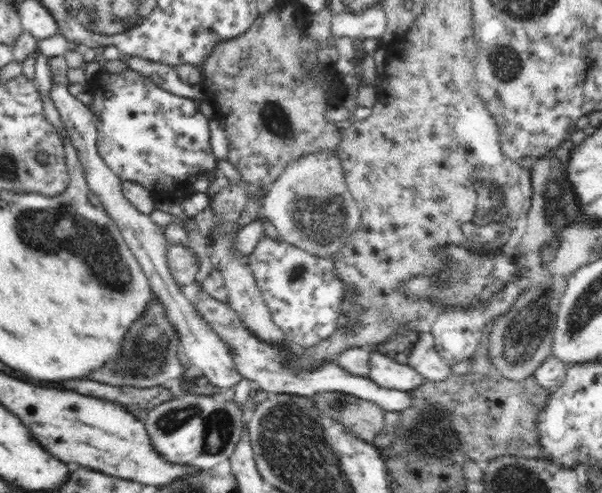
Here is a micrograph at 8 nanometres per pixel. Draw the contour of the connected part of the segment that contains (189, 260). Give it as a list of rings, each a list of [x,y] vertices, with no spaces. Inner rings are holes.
[[[175,244],[168,246],[167,266],[177,285],[183,288],[184,285],[194,283],[195,274],[199,270],[197,255],[189,247]]]

